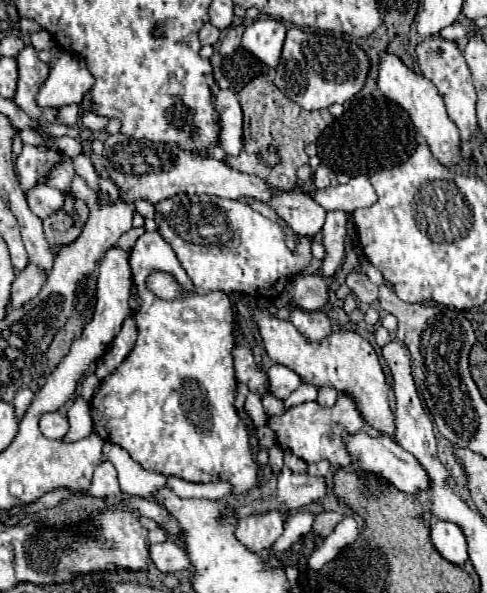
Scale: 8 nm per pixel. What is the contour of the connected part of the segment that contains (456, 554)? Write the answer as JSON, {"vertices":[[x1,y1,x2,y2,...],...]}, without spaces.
{"vertices":[[436,519,432,523,432,543,438,549,438,553,444,559,448,559,450,563,464,565,464,561,468,559,466,537,464,537,460,525,456,525,456,523]]}

